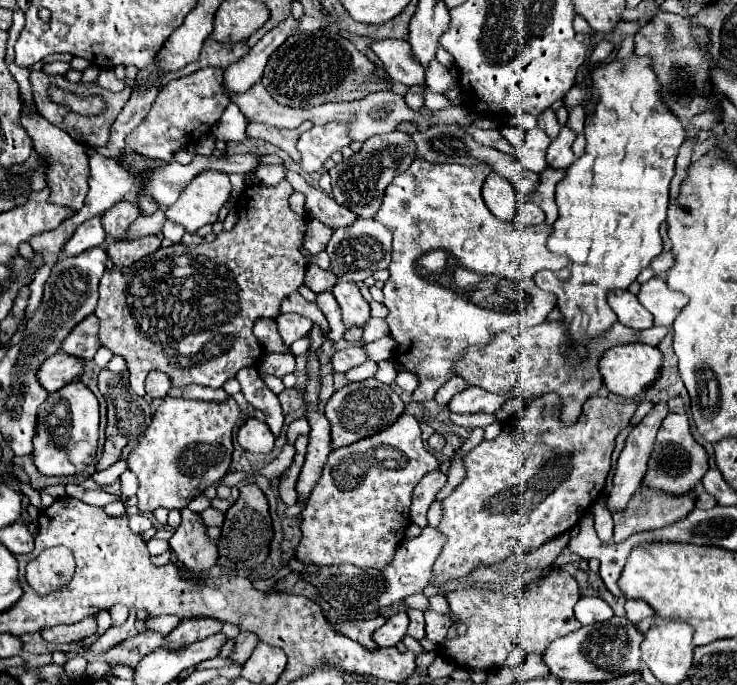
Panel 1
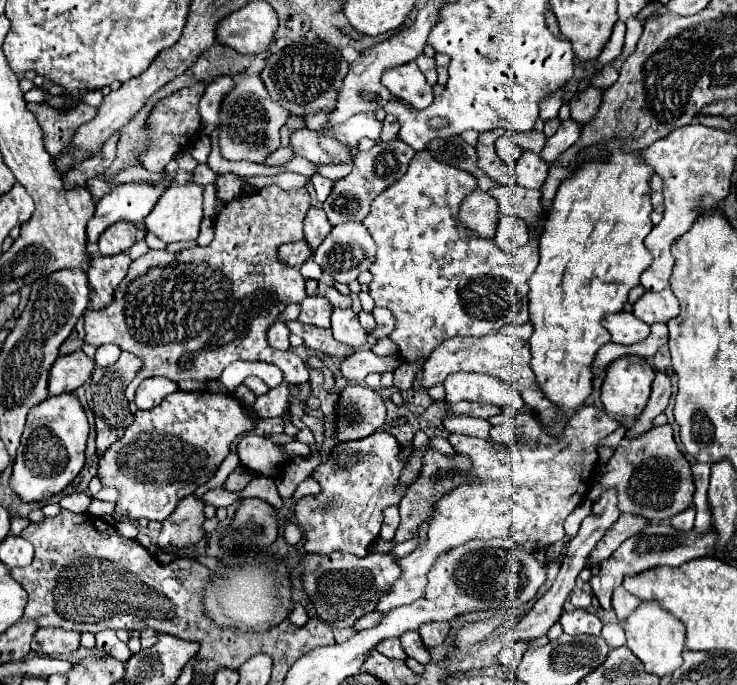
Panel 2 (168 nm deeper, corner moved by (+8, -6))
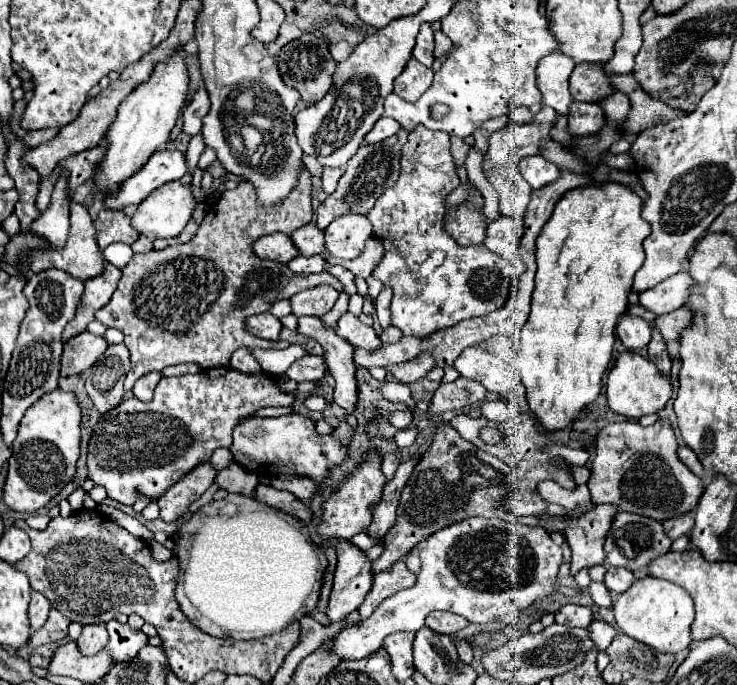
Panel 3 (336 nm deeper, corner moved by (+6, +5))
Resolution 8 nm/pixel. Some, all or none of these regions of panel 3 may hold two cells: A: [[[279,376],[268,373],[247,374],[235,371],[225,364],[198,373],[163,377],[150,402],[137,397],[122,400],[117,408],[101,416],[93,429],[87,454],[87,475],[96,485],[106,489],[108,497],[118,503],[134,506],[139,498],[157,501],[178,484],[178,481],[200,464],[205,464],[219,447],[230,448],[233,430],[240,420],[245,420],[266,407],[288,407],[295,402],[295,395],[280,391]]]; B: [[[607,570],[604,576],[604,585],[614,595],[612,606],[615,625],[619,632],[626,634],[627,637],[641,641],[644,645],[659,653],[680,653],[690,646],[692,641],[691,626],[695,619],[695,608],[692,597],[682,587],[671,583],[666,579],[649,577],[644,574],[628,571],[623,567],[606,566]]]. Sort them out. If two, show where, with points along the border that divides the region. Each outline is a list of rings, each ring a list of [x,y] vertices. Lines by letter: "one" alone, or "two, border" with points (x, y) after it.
A: one
B: two, border (638, 575), (629, 588), (614, 597)

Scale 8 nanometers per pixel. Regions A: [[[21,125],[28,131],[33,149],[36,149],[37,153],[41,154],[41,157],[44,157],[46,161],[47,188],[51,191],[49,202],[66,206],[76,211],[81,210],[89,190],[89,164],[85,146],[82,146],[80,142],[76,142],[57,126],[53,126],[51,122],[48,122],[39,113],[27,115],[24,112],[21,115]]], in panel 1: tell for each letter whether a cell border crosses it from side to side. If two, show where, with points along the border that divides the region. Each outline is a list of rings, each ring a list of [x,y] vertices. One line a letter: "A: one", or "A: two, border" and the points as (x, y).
A: one

